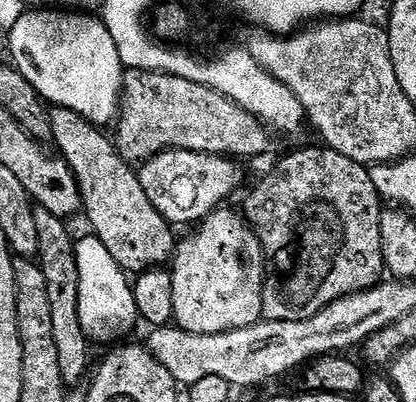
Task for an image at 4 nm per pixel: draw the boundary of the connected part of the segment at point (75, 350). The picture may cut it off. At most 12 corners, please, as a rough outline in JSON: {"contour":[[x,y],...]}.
{"contour":[[34,207],[59,374],[77,386],[91,342],[79,322],[79,262],[68,223]]}

